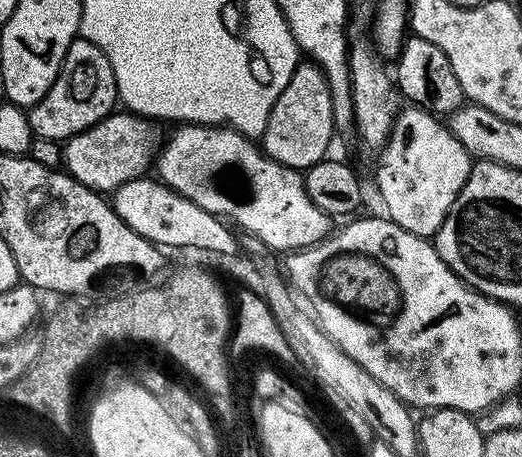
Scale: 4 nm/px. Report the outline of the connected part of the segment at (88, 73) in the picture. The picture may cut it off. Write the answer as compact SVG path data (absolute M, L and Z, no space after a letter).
M76 38L72 46L68 46L68 54L60 66L56 82L52 82L52 90L44 94L35 108L29 109L28 115L37 139L65 142L110 115L118 103L116 78L104 50L92 42Z

